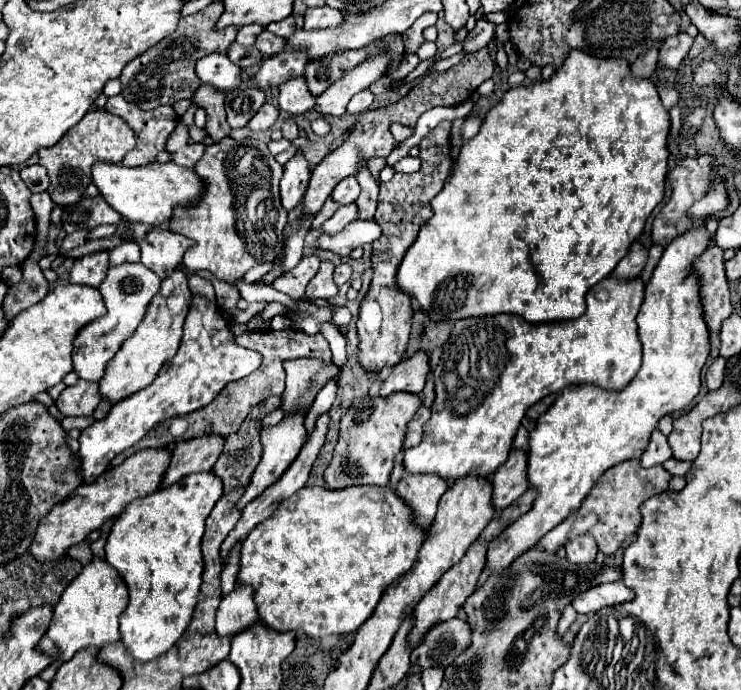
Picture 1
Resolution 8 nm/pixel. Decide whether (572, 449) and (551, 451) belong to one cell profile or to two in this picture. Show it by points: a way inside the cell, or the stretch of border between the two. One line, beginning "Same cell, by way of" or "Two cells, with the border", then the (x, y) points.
Same cell, by way of (557, 442)

